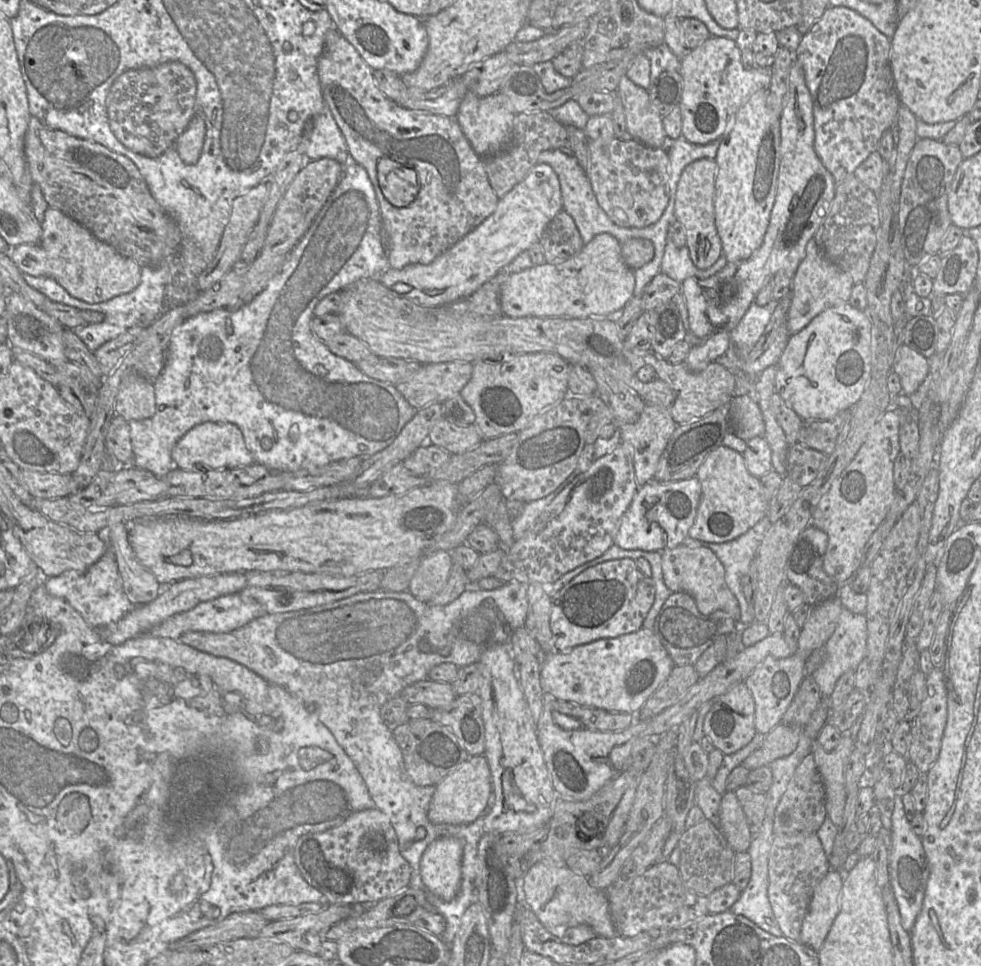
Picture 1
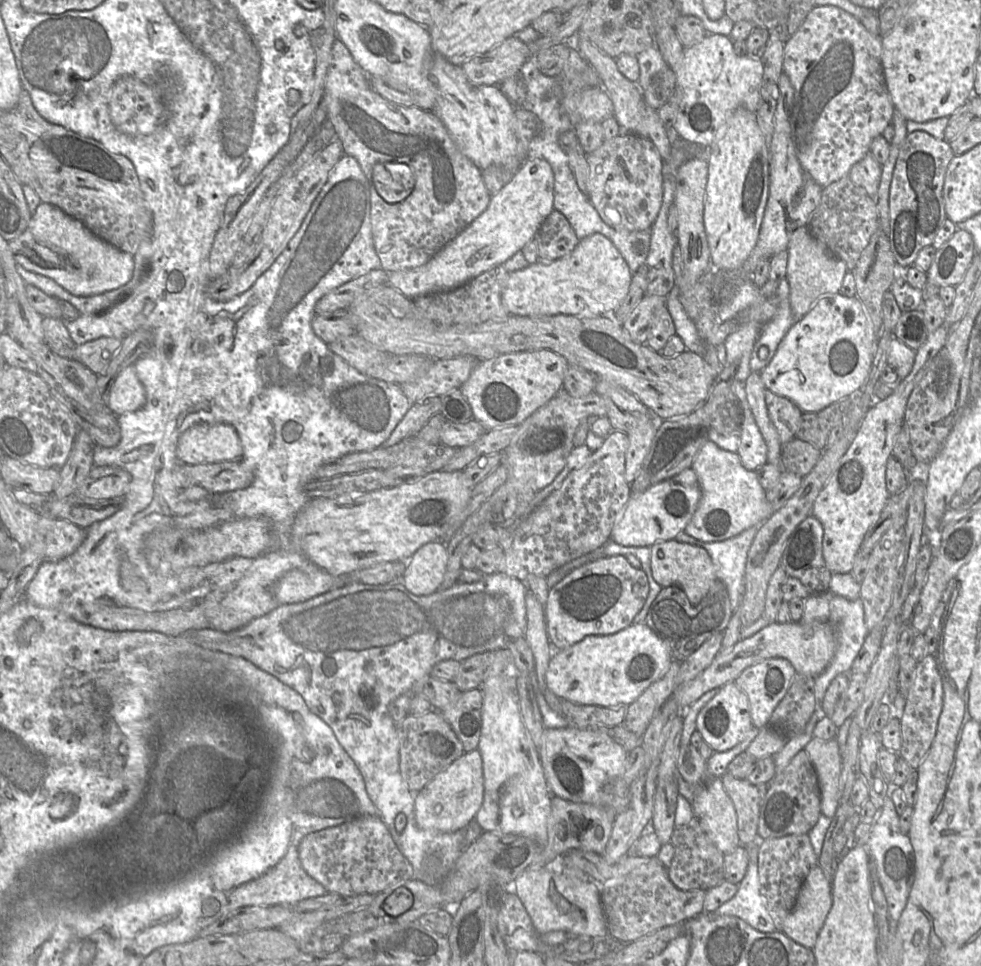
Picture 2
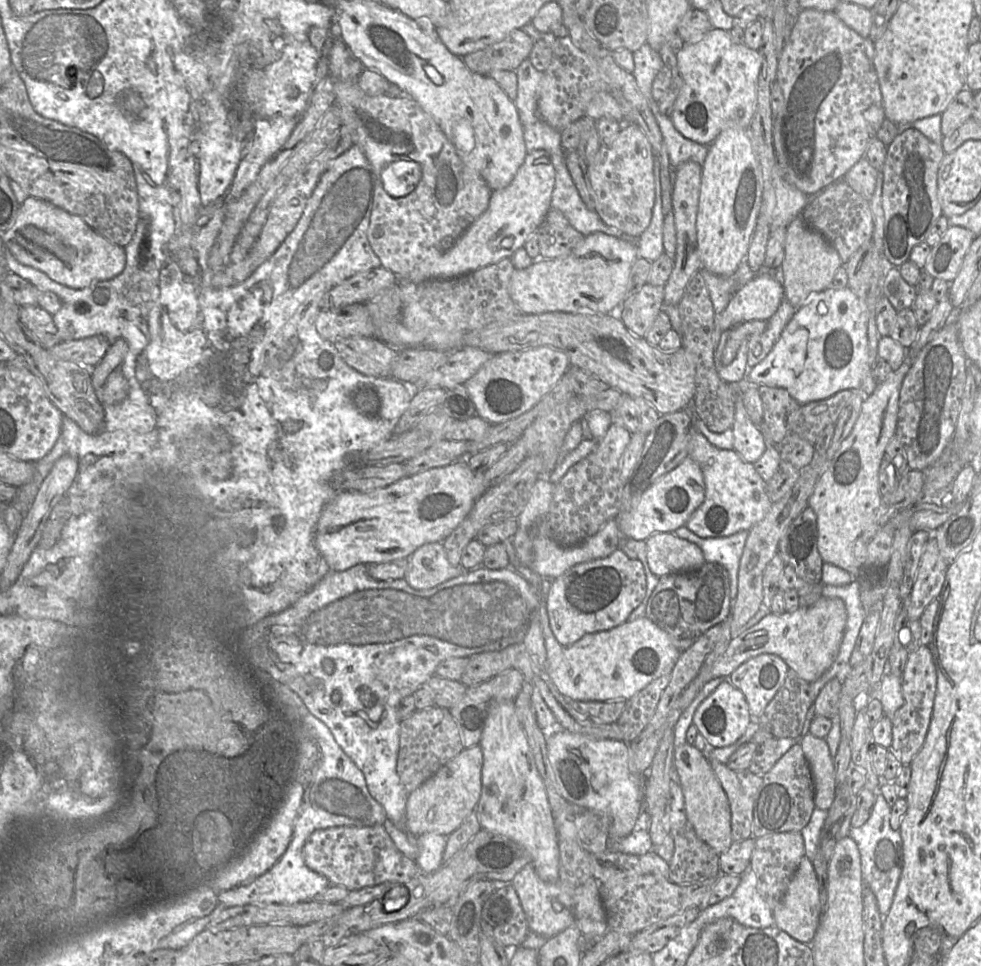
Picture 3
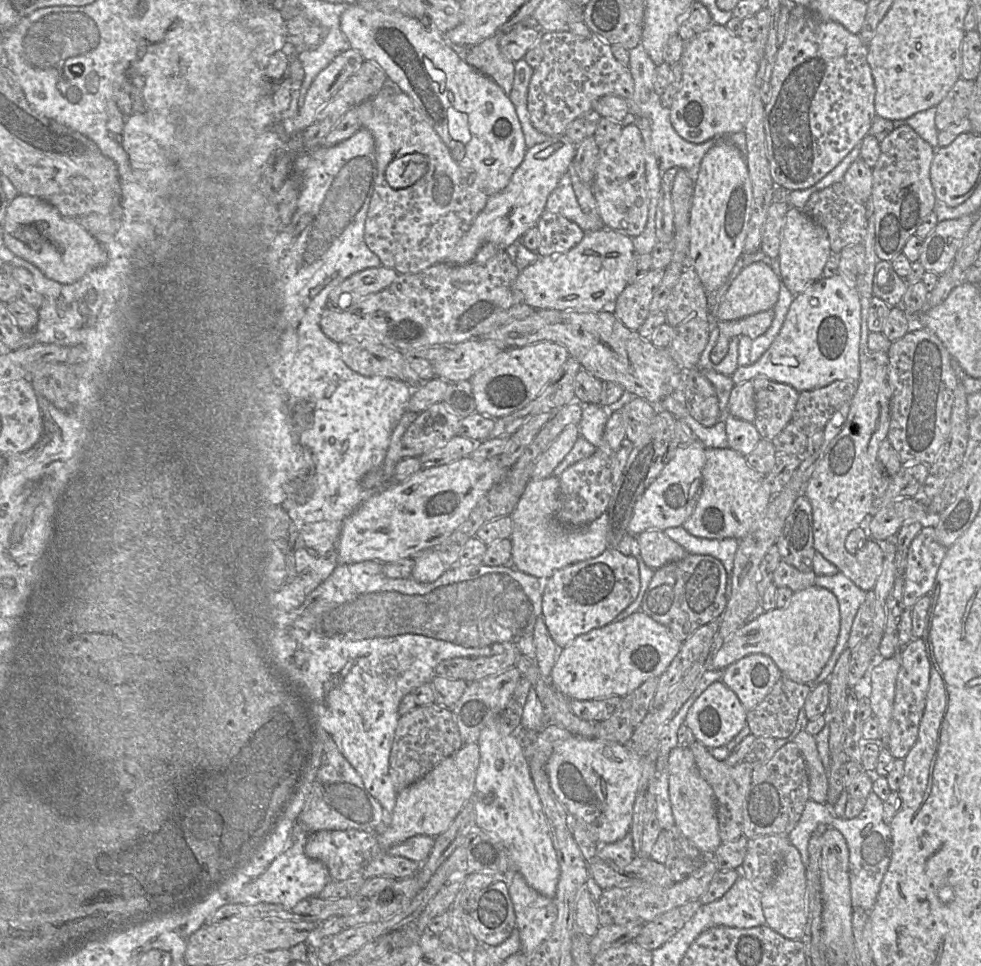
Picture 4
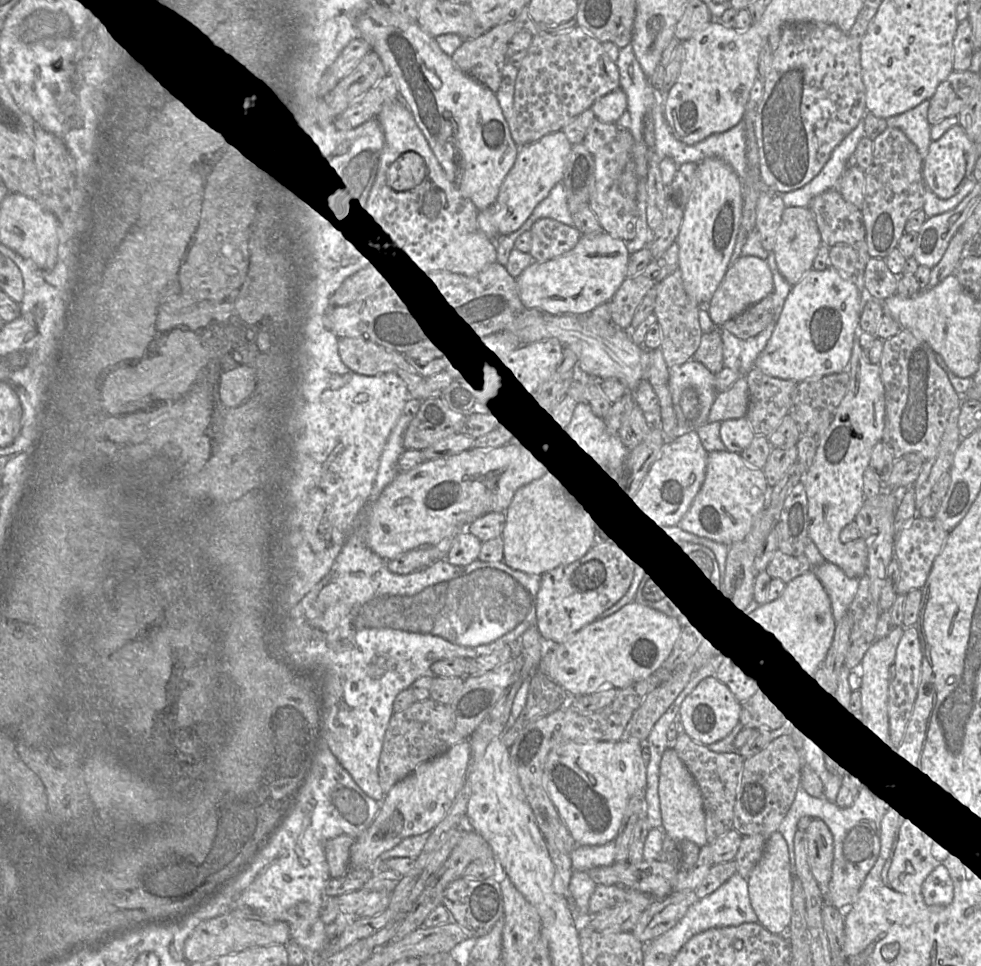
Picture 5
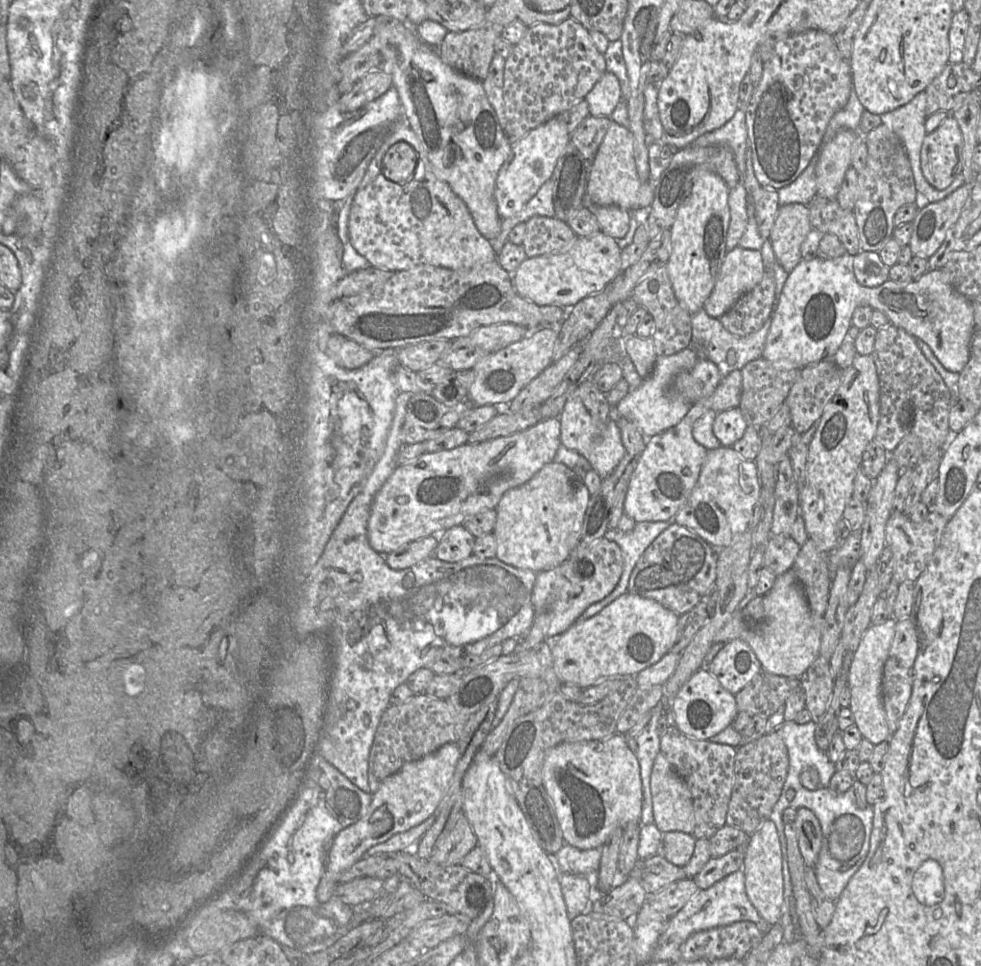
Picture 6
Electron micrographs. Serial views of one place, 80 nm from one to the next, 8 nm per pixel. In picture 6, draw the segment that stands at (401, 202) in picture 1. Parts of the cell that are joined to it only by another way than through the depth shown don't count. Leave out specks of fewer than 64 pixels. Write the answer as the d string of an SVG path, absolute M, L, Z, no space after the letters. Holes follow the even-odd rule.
M404 141L396 142L390 146L383 157L384 176L397 184L406 184L414 179L417 167L416 151Z

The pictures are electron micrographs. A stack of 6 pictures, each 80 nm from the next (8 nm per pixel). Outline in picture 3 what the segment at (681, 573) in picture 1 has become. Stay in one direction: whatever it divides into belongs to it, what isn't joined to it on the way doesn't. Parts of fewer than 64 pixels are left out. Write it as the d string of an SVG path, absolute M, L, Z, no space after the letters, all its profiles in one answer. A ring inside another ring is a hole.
M655 533L645 543L649 569L657 577L689 571L706 562L696 544L678 538L674 533Z

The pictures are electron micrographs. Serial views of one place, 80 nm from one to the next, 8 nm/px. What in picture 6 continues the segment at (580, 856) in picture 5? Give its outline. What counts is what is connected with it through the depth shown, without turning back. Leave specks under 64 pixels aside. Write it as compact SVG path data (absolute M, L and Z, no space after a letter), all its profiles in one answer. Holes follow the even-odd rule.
M565 844L552 856L561 874L592 876L600 865L601 847L593 849L578 849Z

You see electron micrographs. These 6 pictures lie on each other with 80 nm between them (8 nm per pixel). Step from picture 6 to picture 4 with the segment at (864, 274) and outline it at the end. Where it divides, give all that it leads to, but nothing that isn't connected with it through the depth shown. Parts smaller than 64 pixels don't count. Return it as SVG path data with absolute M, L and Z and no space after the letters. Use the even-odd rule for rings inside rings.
M879 260L875 267L872 293L886 302L890 307L901 305L907 289L907 282L898 276L890 262Z

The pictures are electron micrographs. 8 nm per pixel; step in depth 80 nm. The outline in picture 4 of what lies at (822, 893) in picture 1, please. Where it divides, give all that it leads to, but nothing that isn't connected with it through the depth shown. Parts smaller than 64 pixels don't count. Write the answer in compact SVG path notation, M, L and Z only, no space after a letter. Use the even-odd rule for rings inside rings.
M789 845L780 871L774 880L761 892L761 904L766 926L783 937L810 943L806 865L802 861L800 852L793 845Z

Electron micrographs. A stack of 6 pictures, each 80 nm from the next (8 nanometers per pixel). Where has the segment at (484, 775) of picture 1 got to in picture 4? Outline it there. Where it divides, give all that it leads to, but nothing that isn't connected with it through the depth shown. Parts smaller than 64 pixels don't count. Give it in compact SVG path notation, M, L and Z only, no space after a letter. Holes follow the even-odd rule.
M464 744L456 753L438 763L419 781L399 792L391 813L390 825L378 833L379 845L383 849L388 849L416 835L435 838L447 831L464 804L475 793L479 764L478 744Z

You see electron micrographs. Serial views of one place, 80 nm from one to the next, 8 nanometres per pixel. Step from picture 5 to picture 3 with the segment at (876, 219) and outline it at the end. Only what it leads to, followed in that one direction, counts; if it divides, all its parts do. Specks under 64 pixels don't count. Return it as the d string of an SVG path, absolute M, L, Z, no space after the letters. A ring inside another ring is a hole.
M913 127L899 132L886 147L885 161L879 170L879 174L882 176L884 213L882 254L896 268L909 260L910 252L914 246L925 242L933 225L943 215L937 194L937 173L944 155L945 152L940 144L934 144Z

